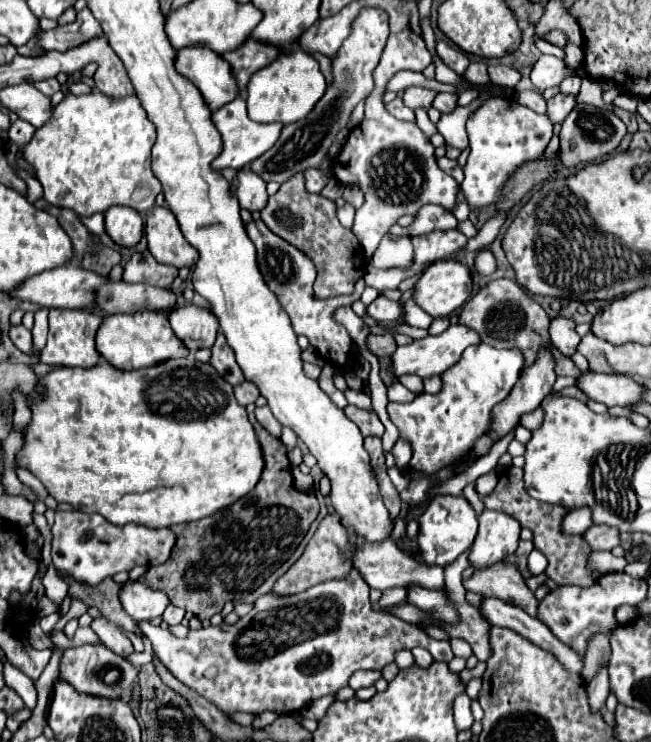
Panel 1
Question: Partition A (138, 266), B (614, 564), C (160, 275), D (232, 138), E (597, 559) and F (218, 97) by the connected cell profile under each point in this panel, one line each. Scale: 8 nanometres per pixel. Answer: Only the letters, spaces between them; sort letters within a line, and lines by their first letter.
A C
B E
D
F

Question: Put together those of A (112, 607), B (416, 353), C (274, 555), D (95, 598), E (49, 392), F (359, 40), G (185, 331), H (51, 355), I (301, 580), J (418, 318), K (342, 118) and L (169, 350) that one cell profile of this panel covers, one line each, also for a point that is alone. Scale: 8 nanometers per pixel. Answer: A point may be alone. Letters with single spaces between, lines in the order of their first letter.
A D
B
C
E
F K
G
H
I
J
L

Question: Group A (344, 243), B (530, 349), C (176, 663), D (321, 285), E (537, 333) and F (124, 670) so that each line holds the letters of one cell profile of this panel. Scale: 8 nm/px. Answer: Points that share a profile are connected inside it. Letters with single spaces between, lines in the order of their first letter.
A D
B E
C
F

